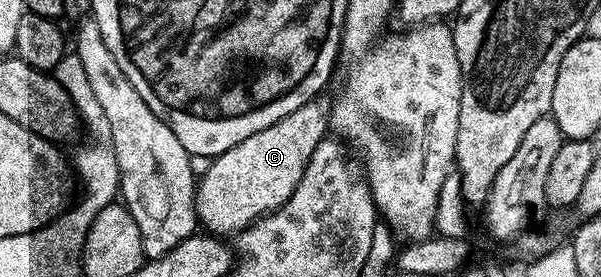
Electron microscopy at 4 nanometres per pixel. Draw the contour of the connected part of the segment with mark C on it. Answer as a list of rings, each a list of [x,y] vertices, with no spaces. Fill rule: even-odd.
[[[320,94],[305,102],[293,114],[285,114],[273,126],[249,134],[245,142],[237,142],[237,146],[208,163],[211,165],[204,176],[202,173],[198,177],[195,190],[195,215],[208,233],[238,234],[291,197],[293,190],[297,190],[297,182],[301,182],[301,174],[305,174],[305,166],[309,166],[309,158],[313,158],[313,150],[328,135],[333,104],[325,97]]]

